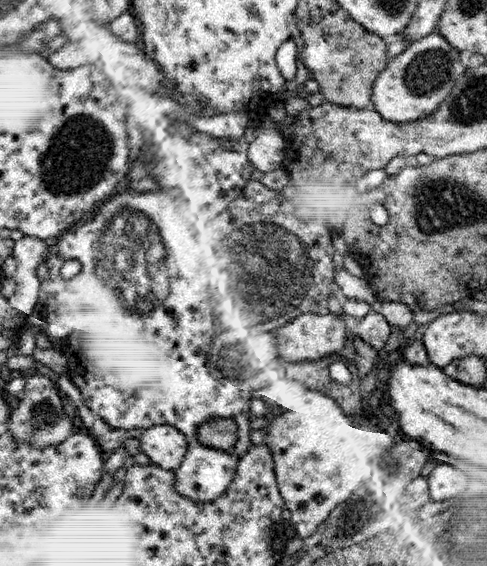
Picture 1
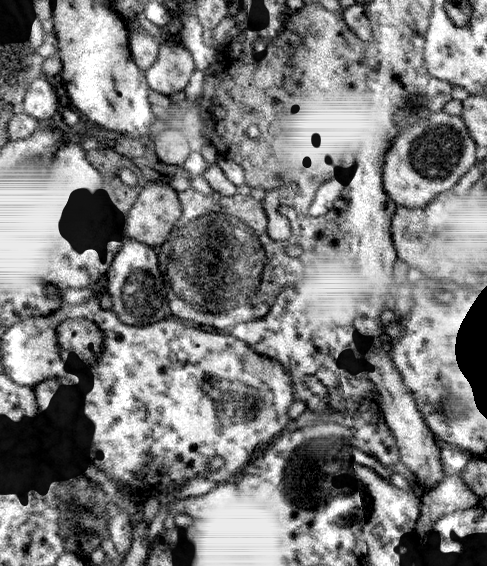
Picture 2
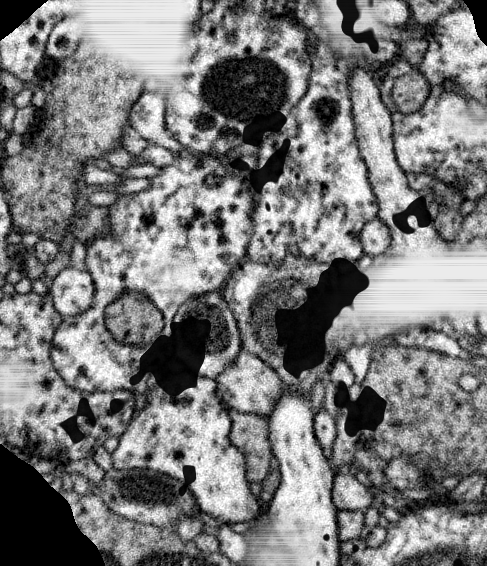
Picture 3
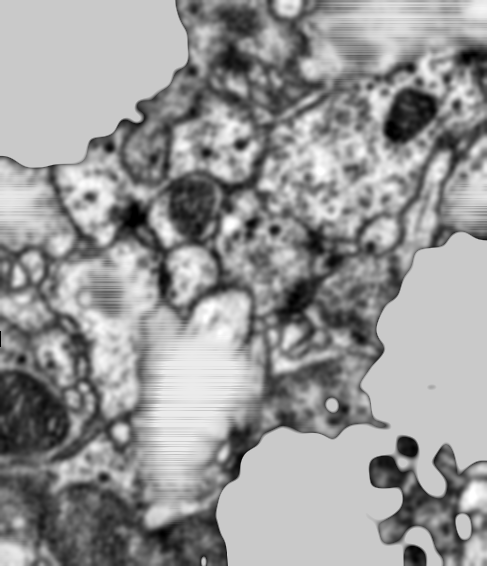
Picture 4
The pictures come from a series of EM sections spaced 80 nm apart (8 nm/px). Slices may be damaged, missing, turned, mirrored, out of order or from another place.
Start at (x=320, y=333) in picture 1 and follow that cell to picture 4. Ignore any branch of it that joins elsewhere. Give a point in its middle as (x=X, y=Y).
(x=187, y=271)

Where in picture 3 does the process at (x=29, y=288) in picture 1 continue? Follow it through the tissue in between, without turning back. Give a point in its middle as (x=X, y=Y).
(x=145, y=118)

